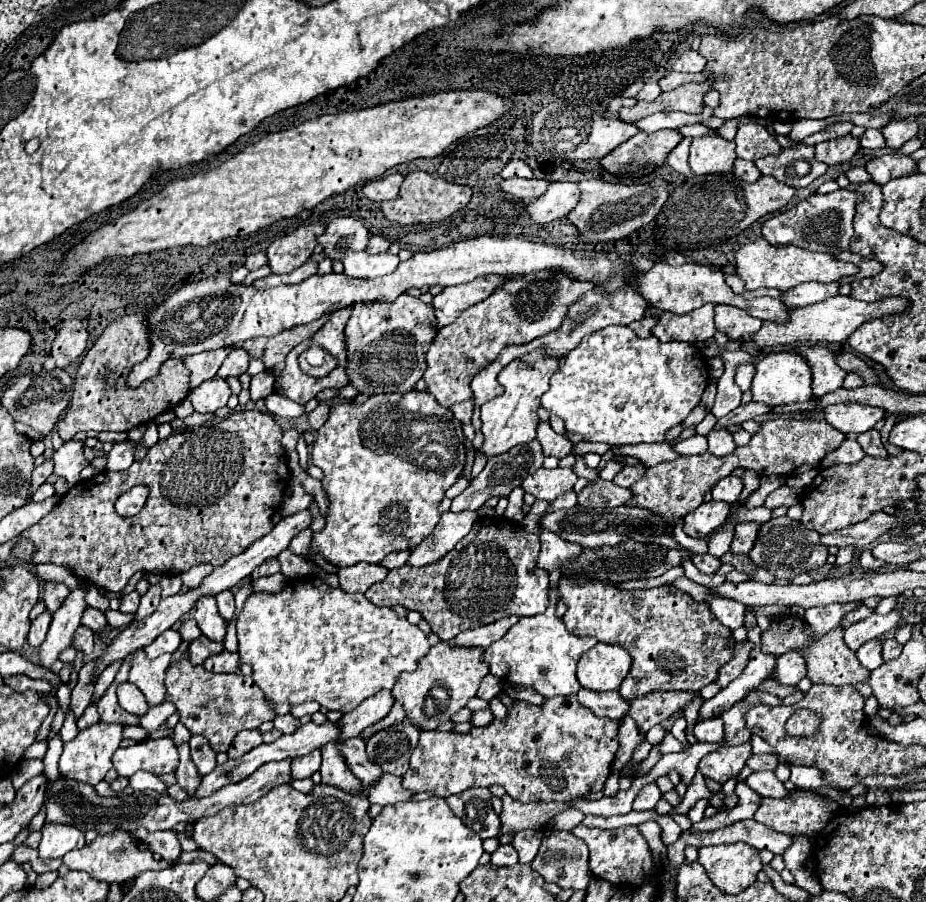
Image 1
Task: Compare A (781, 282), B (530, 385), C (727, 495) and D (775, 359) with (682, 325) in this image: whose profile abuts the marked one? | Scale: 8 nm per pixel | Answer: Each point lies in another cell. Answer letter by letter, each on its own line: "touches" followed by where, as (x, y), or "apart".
A: apart
B: apart
C: apart
D: apart

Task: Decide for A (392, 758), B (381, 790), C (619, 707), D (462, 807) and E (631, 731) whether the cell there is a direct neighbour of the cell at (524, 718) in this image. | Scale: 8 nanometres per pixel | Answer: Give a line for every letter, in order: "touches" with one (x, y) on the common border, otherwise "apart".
A: touches (411, 754)
B: touches (404, 786)
C: touches (593, 711)
D: touches (466, 789)
E: touches (618, 746)

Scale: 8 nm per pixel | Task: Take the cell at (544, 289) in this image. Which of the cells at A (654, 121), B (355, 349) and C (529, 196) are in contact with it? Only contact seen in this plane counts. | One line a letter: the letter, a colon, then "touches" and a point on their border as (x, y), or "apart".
A: apart
B: touches (426, 351)
C: apart

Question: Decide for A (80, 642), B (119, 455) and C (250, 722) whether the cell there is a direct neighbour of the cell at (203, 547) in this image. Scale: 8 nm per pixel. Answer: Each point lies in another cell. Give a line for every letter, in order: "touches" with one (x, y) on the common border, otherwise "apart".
A: apart
B: touches (119, 470)
C: apart

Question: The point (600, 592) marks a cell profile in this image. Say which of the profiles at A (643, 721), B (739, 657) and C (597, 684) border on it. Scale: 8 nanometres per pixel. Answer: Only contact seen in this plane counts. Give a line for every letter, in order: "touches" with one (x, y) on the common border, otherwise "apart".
A: touches (663, 691)
B: touches (725, 663)
C: touches (629, 655)

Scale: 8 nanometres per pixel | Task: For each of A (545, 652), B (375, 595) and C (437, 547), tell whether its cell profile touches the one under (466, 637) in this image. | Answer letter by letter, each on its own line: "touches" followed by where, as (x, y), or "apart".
A: touches (502, 635)
B: touches (483, 625)
C: apart

